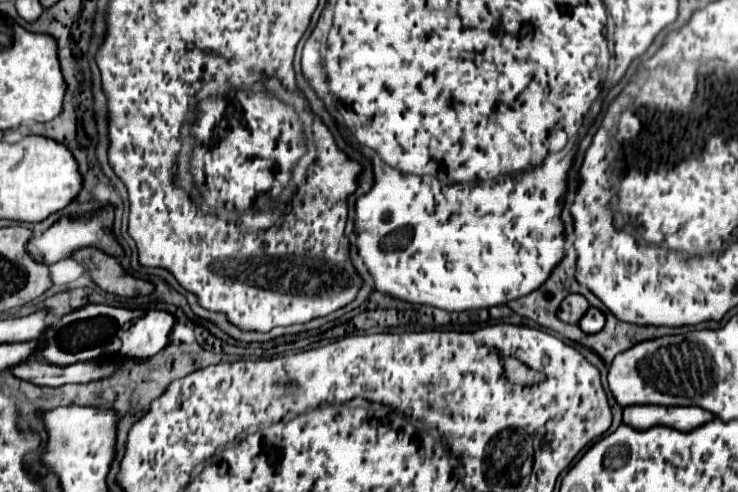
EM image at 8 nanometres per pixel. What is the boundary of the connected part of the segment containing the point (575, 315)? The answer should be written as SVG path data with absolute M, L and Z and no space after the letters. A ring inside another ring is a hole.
M569 294L561 302L557 316L567 324L577 324L583 318L587 308L589 308L589 302L587 302L587 298L583 294Z

